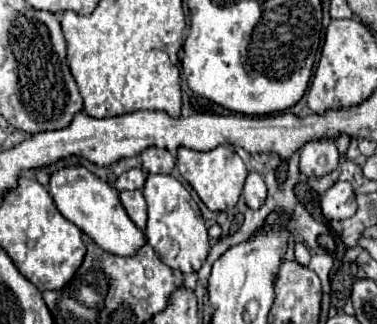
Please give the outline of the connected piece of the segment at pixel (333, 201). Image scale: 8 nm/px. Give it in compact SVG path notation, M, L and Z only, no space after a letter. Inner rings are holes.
M336 181L320 199L320 207L326 219L342 221L356 213L356 199L352 185L346 181Z

